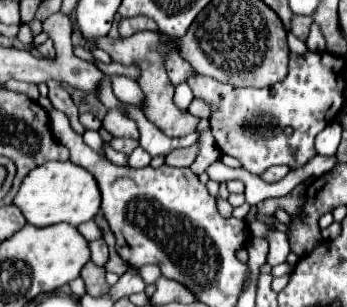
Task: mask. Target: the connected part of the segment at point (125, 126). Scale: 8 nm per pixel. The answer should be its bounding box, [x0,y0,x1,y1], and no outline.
[103,110,139,140]

